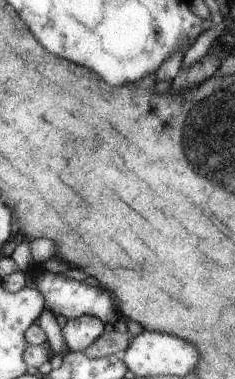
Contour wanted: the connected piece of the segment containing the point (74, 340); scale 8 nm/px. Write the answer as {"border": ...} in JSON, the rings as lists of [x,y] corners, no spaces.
{"border":[[[80,316],[68,319],[61,329],[63,340],[71,351],[85,352],[105,330],[105,323],[94,316]]]}

